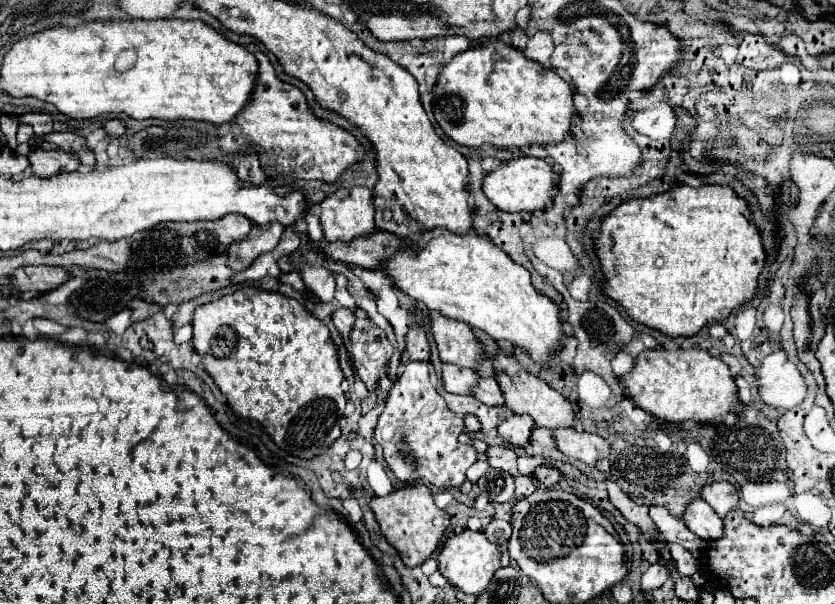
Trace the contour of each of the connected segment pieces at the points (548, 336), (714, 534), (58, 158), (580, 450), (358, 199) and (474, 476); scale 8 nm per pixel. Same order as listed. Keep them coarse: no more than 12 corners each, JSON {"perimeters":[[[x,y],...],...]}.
{"perimeters":[[[409,239],[385,267],[413,301],[549,365],[559,305],[489,239]],[[703,499],[683,521],[705,541],[723,537],[723,519]],[[75,151],[29,153],[31,171],[49,177],[81,167]],[[581,429],[553,431],[569,459],[595,467],[611,457],[611,445]],[[339,189],[321,201],[327,243],[375,231],[371,191]],[[477,461],[467,469],[466,477],[475,484],[489,468]]]}

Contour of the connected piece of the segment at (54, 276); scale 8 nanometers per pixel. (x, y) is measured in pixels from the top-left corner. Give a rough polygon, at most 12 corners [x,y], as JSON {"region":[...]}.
{"region":[[27,265],[11,275],[11,287],[51,291],[71,275],[63,267]]}

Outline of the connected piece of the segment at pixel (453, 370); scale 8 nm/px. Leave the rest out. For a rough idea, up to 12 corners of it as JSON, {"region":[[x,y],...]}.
{"region":[[443,365],[443,385],[451,393],[471,395],[479,375]]}

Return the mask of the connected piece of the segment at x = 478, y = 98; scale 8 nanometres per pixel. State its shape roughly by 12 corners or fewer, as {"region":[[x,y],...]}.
{"region":[[503,41],[453,57],[435,119],[459,145],[573,135],[573,87]]}

